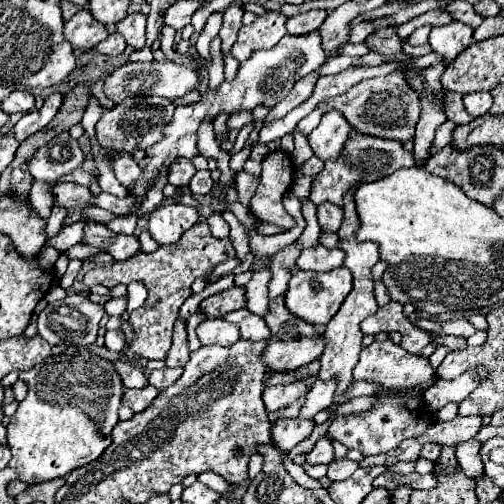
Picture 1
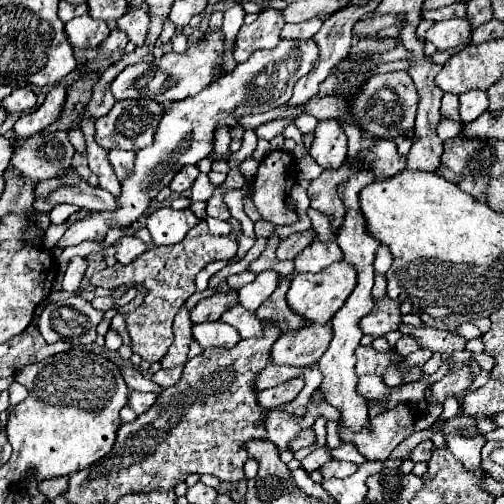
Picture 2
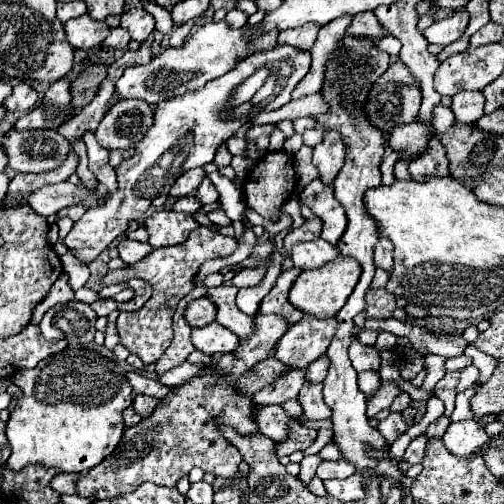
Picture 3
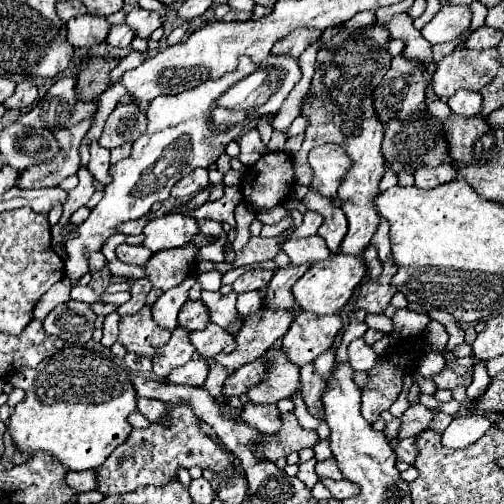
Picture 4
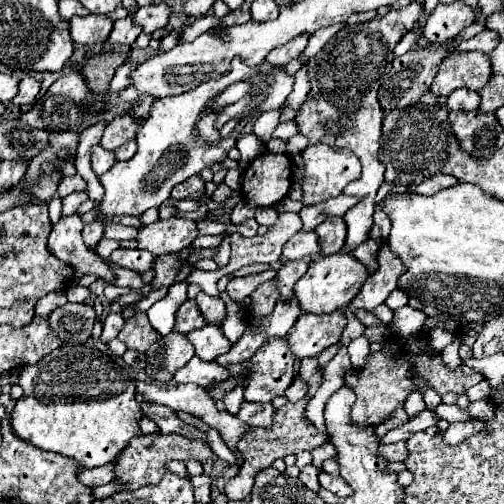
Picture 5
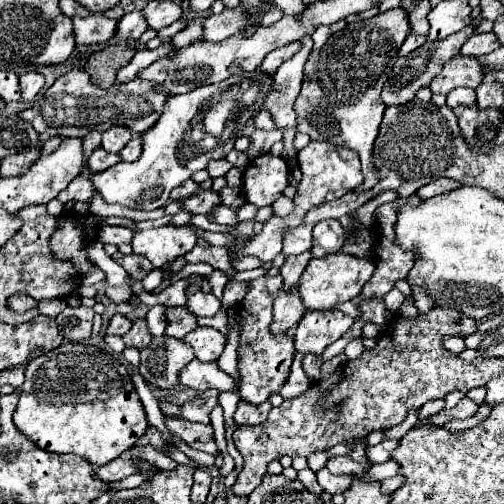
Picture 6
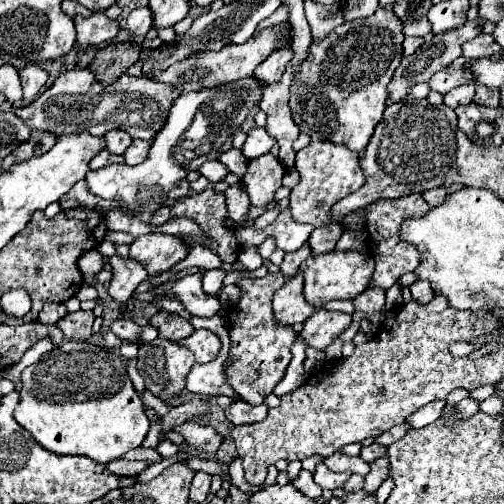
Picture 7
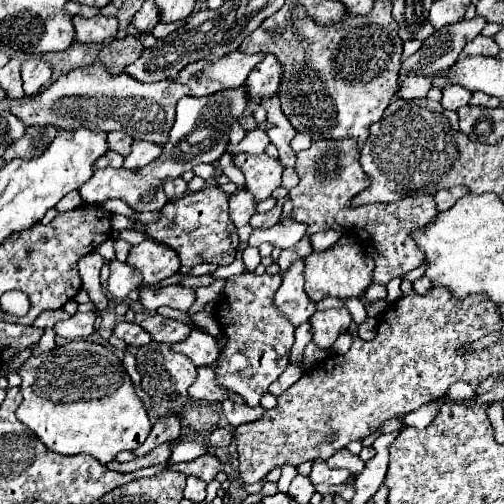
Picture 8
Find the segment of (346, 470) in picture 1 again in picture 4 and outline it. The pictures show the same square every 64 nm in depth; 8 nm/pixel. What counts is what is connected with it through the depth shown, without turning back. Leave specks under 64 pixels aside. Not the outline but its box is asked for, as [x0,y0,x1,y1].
[316,460,342,480]

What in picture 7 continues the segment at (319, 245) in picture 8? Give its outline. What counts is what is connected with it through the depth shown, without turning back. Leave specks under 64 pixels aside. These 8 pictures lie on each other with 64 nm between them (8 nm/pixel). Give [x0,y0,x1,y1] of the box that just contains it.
[308,224,342,254]

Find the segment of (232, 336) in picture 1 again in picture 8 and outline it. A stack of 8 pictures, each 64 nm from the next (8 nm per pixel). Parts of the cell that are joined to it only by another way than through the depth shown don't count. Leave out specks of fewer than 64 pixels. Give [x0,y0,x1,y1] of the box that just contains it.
[172,330,220,366]

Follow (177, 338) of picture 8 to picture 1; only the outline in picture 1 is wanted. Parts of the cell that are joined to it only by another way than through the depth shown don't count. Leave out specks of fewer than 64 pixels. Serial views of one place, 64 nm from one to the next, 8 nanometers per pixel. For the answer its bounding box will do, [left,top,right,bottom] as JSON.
[200,286,246,318]

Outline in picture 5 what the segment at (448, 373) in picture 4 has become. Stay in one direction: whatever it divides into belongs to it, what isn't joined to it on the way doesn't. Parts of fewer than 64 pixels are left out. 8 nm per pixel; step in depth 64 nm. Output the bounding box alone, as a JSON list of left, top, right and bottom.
[350,316,484,428]

